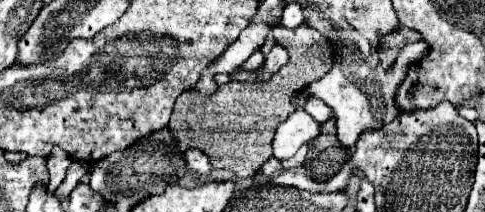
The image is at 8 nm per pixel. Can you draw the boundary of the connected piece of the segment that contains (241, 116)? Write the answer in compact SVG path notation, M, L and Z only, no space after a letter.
M308 26L296 30L274 28L274 40L284 46L290 54L290 62L282 66L268 82L228 82L220 84L212 96L196 96L186 90L176 98L174 112L168 130L180 150L200 148L212 156L214 168L232 170L240 178L254 176L262 164L272 156L272 138L278 128L292 112L290 96L300 92L310 82L322 78L332 66L330 42Z

